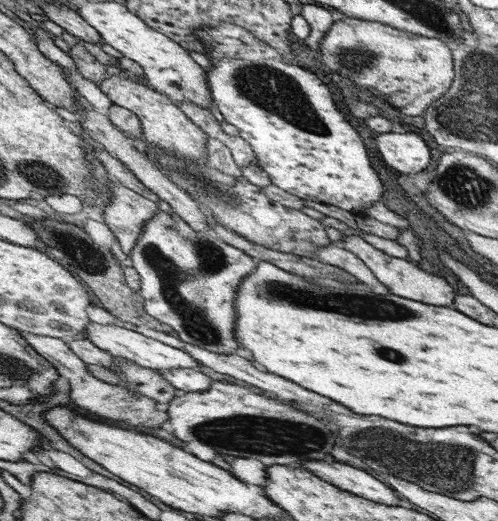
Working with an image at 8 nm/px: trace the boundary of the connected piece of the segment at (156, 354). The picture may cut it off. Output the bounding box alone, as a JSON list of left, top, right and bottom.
[87,322,199,370]

